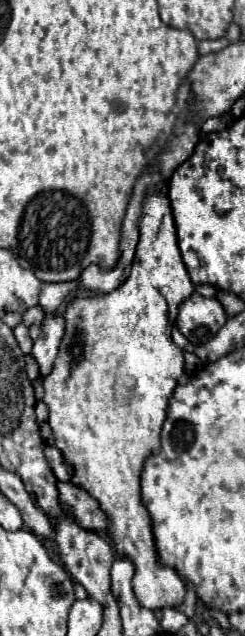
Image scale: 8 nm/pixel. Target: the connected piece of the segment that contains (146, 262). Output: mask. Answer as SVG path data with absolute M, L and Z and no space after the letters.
M167 185L157 187L157 191L145 199L139 229L141 237L137 245L137 255L127 281L111 293L75 299L87 303L71 305L71 321L67 323L61 351L49 377L43 377L43 401L49 407L49 425L55 435L55 447L63 453L67 463L73 465L71 483L89 491L89 495L95 497L101 509L107 513L107 533L111 535L117 553L127 555L135 565L133 591L143 607L155 611L161 607L181 605L185 597L185 583L173 567L167 567L159 561L153 525L149 511L141 501L139 481L145 459L159 447L159 433L165 421L167 401L177 385L179 375L183 375L185 351L171 341L171 315L167 293L173 293L175 299L187 299L195 291L195 286L177 245L175 223L167 199Z

